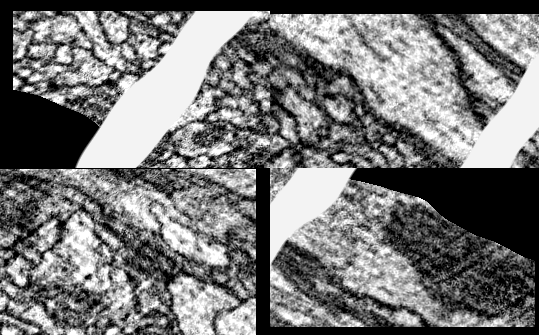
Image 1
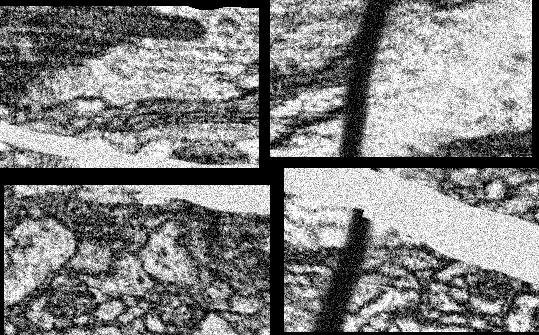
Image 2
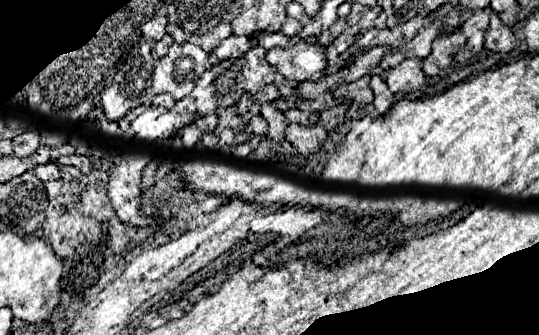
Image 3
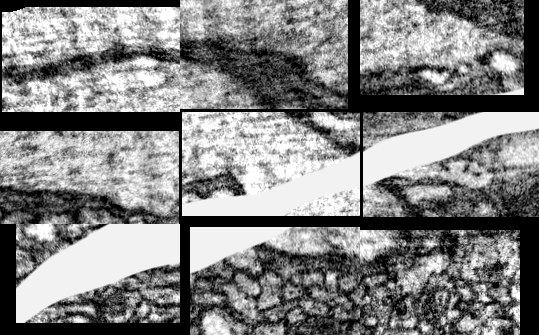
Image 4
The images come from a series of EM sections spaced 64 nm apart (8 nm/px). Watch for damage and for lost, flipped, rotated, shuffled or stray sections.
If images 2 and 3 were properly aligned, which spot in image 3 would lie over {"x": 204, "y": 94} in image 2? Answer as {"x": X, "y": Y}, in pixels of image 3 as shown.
{"x": 232, "y": 284}

